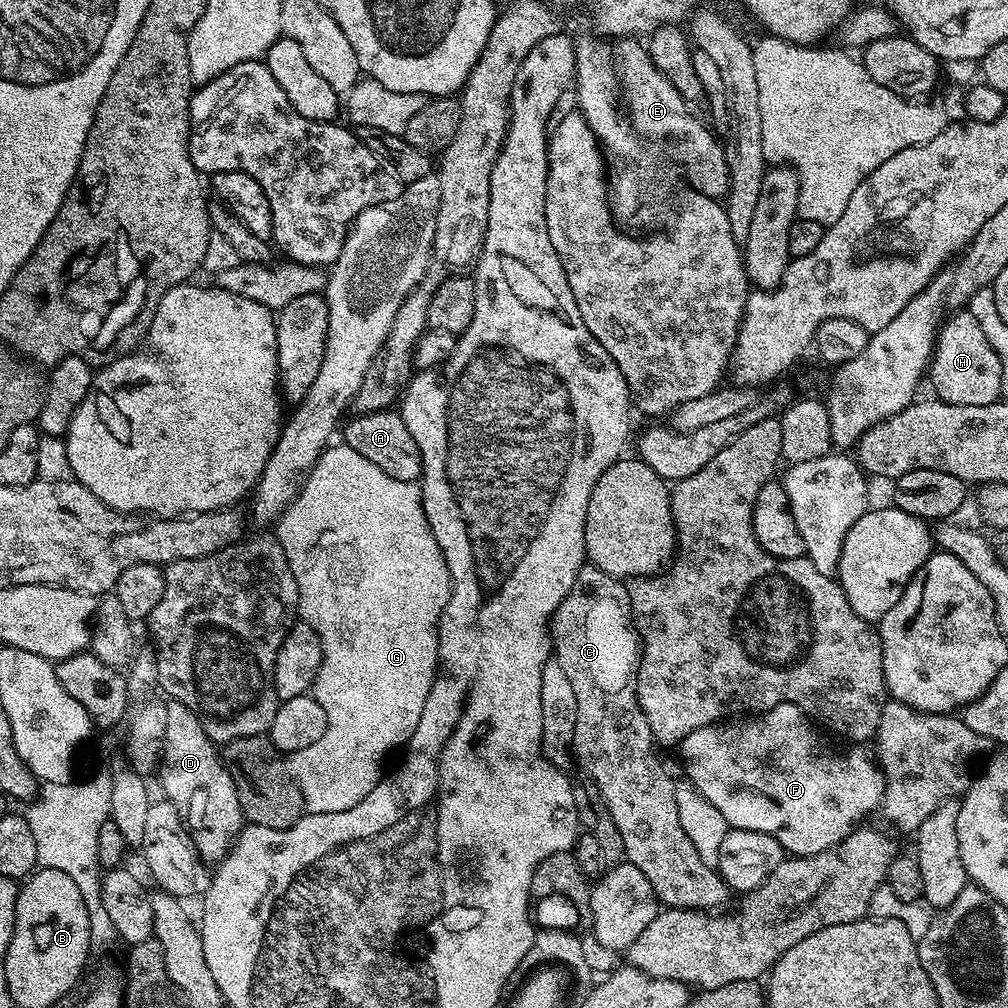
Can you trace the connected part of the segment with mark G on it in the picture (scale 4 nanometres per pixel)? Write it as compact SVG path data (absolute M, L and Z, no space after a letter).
M343 442L336 443L324 449L312 471L305 475L304 483L300 485L299 496L285 508L283 516L274 528L274 535L279 540L282 550L286 550L290 570L298 582L299 619L320 635L320 645L324 655L324 661L318 670L316 681L312 684L310 695L318 702L318 706L322 706L322 710L326 710L328 719L326 734L322 734L322 738L318 738L314 746L306 746L306 750L298 750L290 756L290 771L296 785L302 790L305 809L314 814L338 814L342 810L350 810L350 806L358 806L358 802L362 802L362 798L366 798L366 794L370 794L370 790L374 790L374 786L382 778L380 767L383 766L384 759L396 747L399 749L407 745L414 730L418 730L418 718L422 718L422 706L426 706L426 698L436 680L436 669L440 663L436 627L440 624L440 615L442 610L446 610L452 593L450 570L426 522L419 483L398 482L398 478L390 478L390 474L378 470L374 462L362 458L358 450L350 450L350 446Z

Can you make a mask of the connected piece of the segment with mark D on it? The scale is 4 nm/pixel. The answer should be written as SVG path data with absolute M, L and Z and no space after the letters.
M168 704L159 776L163 795L186 813L186 832L192 835L190 843L199 852L200 859L208 866L219 864L246 823L240 809L238 784L222 759L221 749L206 734L195 712L184 704Z

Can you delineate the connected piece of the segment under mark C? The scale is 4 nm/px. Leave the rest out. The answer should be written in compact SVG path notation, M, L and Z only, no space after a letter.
M581 568L570 594L566 594L552 615L550 635L554 658L570 677L574 698L578 698L578 722L574 726L572 743L574 760L588 771L589 778L593 780L589 781L602 794L604 805L610 810L610 818L614 818L614 826L618 826L618 834L622 834L624 860L646 874L661 905L694 908L706 913L723 909L720 907L730 897L729 886L713 865L702 862L698 850L694 850L694 842L690 842L690 838L686 838L686 830L682 830L676 801L677 785L672 784L656 757L650 722L646 722L646 714L642 714L642 706L638 706L635 683L630 682L638 667L640 645L632 623L632 607L625 581L606 574L600 568Z

